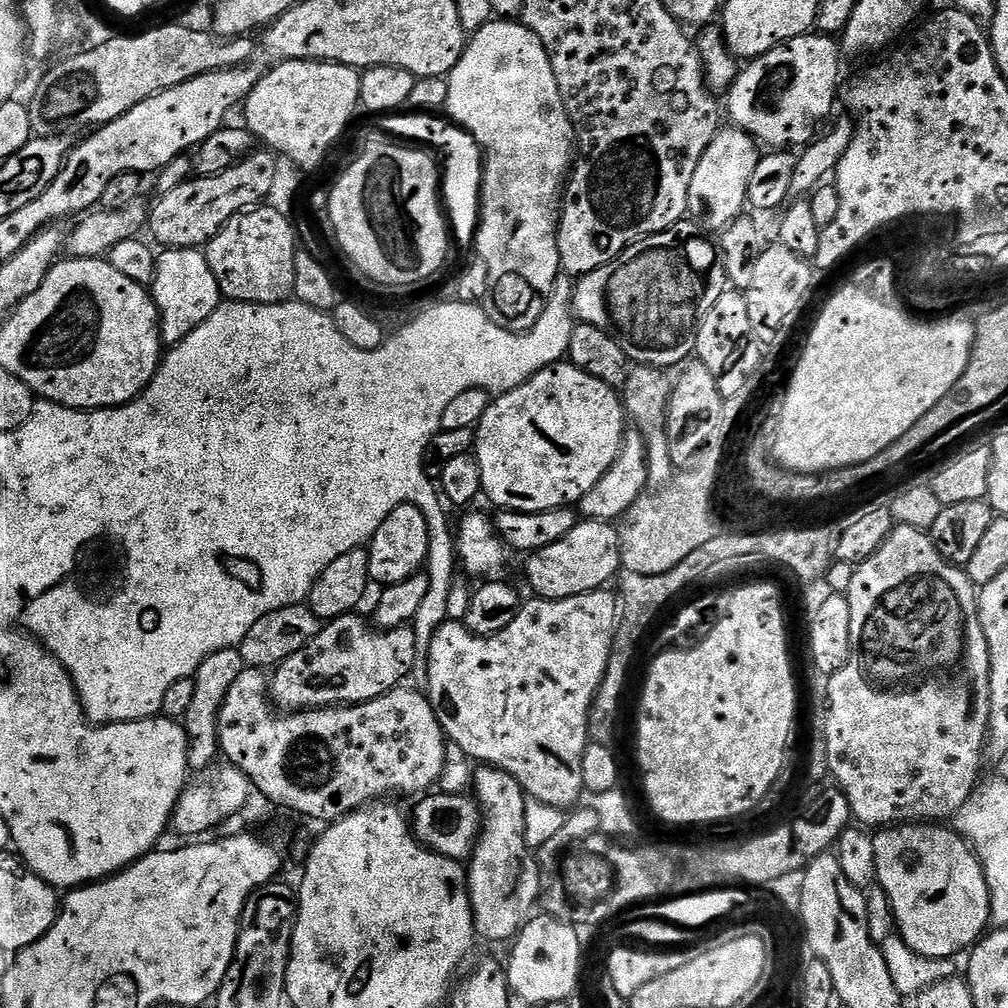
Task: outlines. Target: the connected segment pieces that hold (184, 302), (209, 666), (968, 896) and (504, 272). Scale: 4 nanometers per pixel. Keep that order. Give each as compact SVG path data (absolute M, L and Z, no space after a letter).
M170 248L156 258L156 273L150 286L152 300L160 311L160 338L165 345L182 342L190 330L198 330L222 303L218 278L210 270L207 255L198 248Z
M239 647L218 650L206 657L202 666L198 666L194 677L194 698L182 721L188 739L188 767L193 773L207 773L217 763L215 760L221 759L218 718L222 714L222 702L226 702L226 694L230 694L230 686L234 686L244 667Z
M905 822L899 826L888 826L883 830L877 831L872 836L874 842L874 862L876 863L876 884L888 896L888 901L892 907L892 913L896 919L895 931L906 942L906 946L910 946L910 950L914 950L918 954L922 954L926 958L956 958L959 952L971 949L976 941L985 935L986 929L989 927L992 919L992 911L990 910L990 890L986 886L986 874L982 870L980 860L975 852L972 851L972 845L960 835L959 832L948 826L937 826L932 822Z
M492 18L477 32L471 33L470 39L465 43L462 58L454 66L454 70L448 73L446 79L448 82L446 112L449 112L447 115L465 132L469 132L482 149L482 207L478 217L478 231L474 237L474 248L480 251L477 252L479 259L484 260L490 270L488 292L483 298L482 307L484 313L490 318L490 322L494 322L511 332L528 332L544 312L548 296L552 292L552 287L556 285L556 277L561 275L562 272L556 234L562 211L562 193L566 187L570 169L574 164L574 145L577 143L576 131L572 129L564 99L558 90L558 82L554 78L550 58L542 46L538 34L531 32L523 22L517 22L512 18Z

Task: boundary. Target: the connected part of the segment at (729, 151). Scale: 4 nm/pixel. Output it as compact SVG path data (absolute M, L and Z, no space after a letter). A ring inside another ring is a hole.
M735 126L721 127L710 146L706 146L706 154L702 154L698 170L694 170L694 179L690 182L688 216L715 230L723 230L739 218L748 204L750 174L754 174L754 166L758 166L761 155L757 141L750 133Z

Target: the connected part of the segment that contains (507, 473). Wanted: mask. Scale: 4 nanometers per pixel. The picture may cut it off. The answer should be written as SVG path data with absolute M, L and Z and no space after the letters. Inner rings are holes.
M561 362L534 374L522 386L499 393L475 429L474 455L482 470L482 492L495 507L510 512L541 512L579 505L580 499L610 470L624 447L626 413L622 396L606 382Z

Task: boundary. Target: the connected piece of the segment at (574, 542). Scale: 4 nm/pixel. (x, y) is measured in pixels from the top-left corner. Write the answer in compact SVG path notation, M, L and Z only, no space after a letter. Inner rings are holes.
M581 519L574 526L574 530L570 530L570 534L566 534L566 538L558 538L558 542L550 542L550 546L546 546L542 550L531 553L527 557L528 565L525 566L524 572L528 575L528 584L533 588L535 595L541 600L561 600L562 598L574 598L578 594L586 594L587 592L593 592L595 588L604 588L607 585L607 580L615 574L616 571L621 571L622 565L620 563L620 534L615 523L603 524L597 520Z

